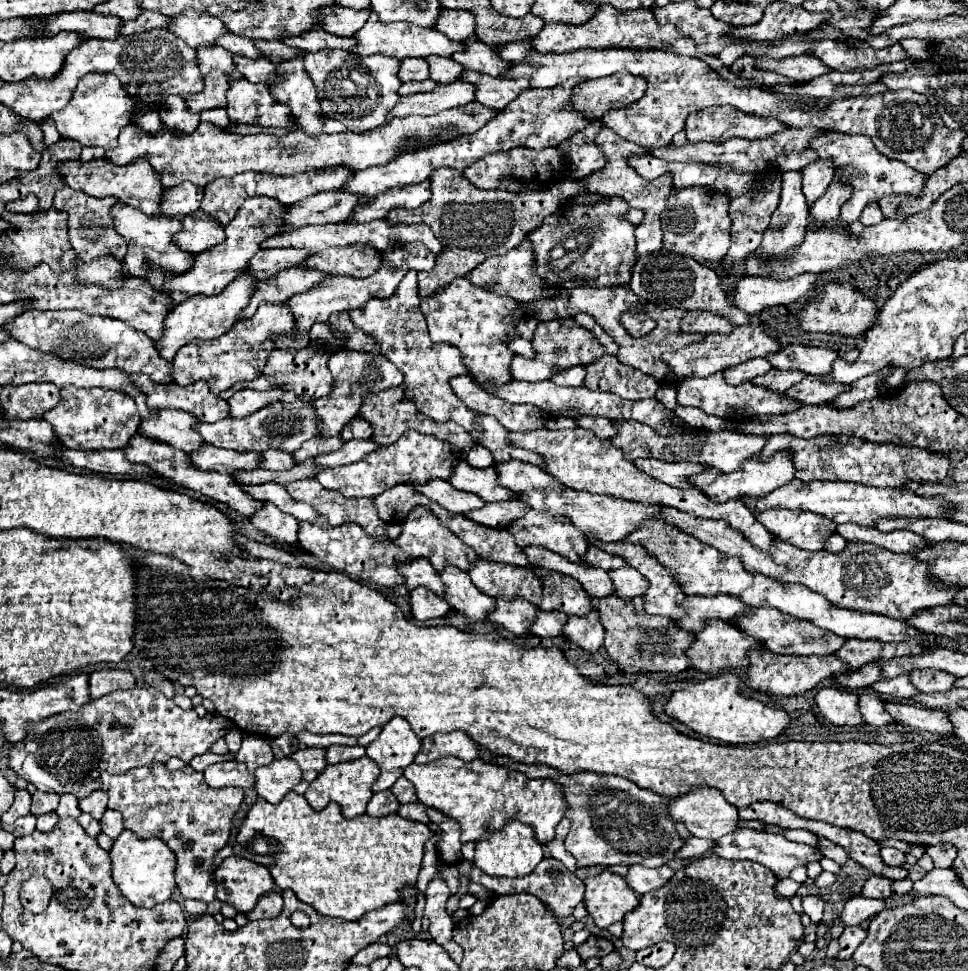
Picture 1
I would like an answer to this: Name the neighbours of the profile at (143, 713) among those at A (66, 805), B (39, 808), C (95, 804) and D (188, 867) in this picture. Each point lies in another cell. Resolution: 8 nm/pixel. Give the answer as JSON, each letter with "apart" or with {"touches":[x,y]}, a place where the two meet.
{"A":{"touches":[72,794]},"B":{"touches":[49,791]},"C":{"touches":[88,795]},"D":{"touches":[129,769]}}

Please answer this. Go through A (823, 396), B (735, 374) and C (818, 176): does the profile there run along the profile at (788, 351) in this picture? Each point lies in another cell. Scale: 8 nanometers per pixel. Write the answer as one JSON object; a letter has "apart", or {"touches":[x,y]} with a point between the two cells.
{"A":{"touches":[813,375]},"B":{"touches":[768,362]},"C":"apart"}

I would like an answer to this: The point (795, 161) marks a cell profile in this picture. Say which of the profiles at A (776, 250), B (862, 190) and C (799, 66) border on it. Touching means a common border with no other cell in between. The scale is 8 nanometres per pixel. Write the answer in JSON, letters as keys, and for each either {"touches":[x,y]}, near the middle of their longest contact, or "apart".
{"A":{"touches":[791,170]},"B":{"touches":[814,150]},"C":"apart"}

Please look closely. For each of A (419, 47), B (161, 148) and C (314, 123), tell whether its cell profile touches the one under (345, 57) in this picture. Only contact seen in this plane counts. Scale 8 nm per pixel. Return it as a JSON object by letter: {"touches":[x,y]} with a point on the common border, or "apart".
{"A":{"touches":[374,53]},"B":{"touches":[363,131]},"C":{"touches":[315,86]}}

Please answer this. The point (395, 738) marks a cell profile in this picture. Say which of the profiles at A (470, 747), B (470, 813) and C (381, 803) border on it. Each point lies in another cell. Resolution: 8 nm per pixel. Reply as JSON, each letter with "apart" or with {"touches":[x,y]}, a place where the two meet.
{"A":{"touches":[418,751]},"B":{"touches":[406,767]},"C":{"touches":[381,790]}}

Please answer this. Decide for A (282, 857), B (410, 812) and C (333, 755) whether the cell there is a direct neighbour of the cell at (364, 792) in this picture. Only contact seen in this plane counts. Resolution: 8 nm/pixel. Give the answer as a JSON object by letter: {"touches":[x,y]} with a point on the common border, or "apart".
{"A":{"touches":[327,804]},"B":"apart","C":{"touches":[346,761]}}

